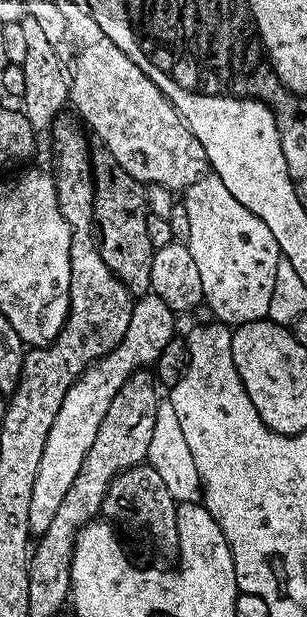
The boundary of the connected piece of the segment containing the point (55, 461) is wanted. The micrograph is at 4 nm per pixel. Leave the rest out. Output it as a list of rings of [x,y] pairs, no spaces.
[[[152,294],[138,295],[133,301],[131,322],[127,326],[127,334],[123,334],[123,342],[119,342],[119,346],[101,360],[89,365],[71,390],[67,390],[67,398],[63,398],[63,406],[59,406],[59,414],[55,414],[51,434],[47,434],[43,458],[39,458],[39,471],[35,473],[35,486],[31,489],[31,511],[27,518],[34,537],[42,536],[51,527],[55,514],[59,514],[59,506],[83,467],[83,458],[87,458],[87,450],[91,450],[95,443],[95,434],[99,434],[99,426],[111,407],[111,398],[119,394],[119,386],[123,386],[133,372],[156,365],[159,354],[163,354],[163,346],[175,339],[173,319],[175,313],[163,298]]]

